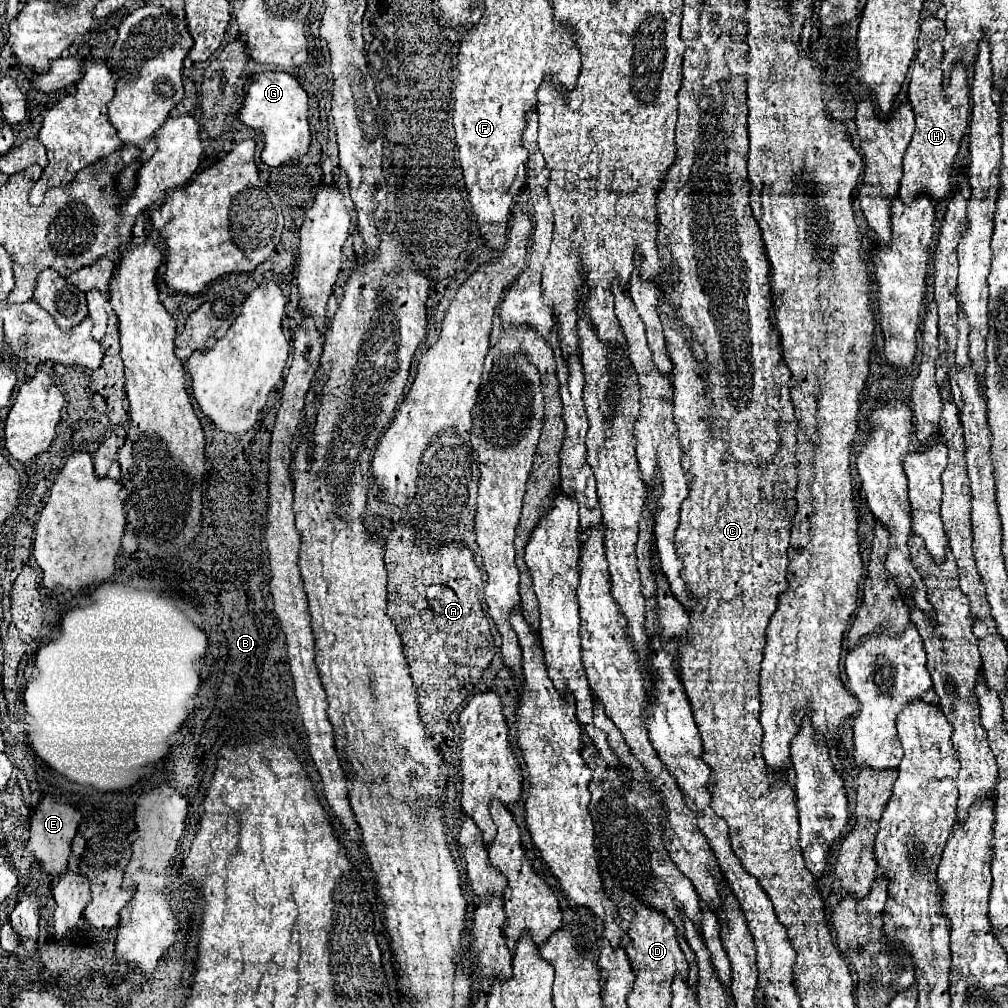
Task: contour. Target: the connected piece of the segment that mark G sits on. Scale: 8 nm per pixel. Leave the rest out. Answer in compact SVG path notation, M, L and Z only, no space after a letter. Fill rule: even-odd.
M262 72L250 84L244 106L240 110L240 120L264 132L264 150L262 162L268 166L280 166L298 156L304 156L310 146L310 128L308 128L308 94L302 84L286 72Z

